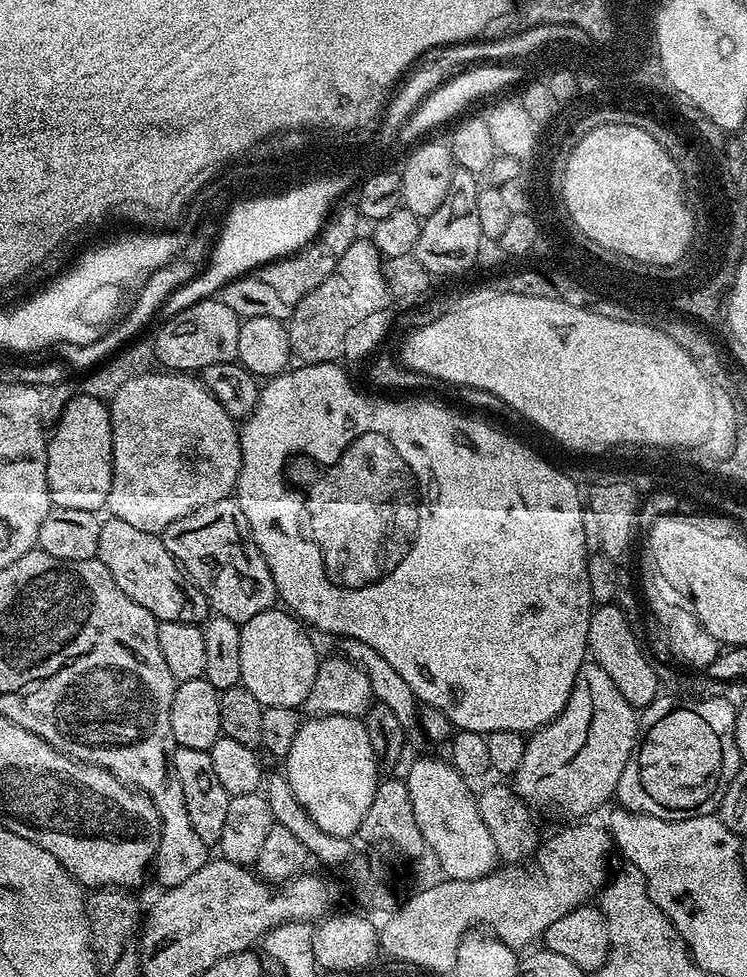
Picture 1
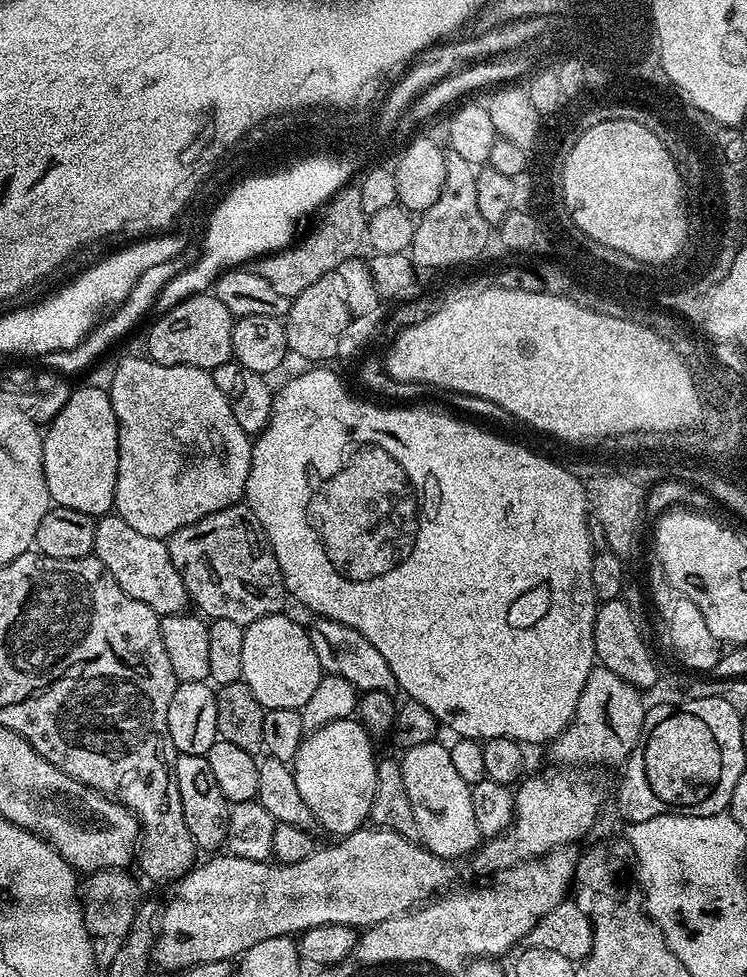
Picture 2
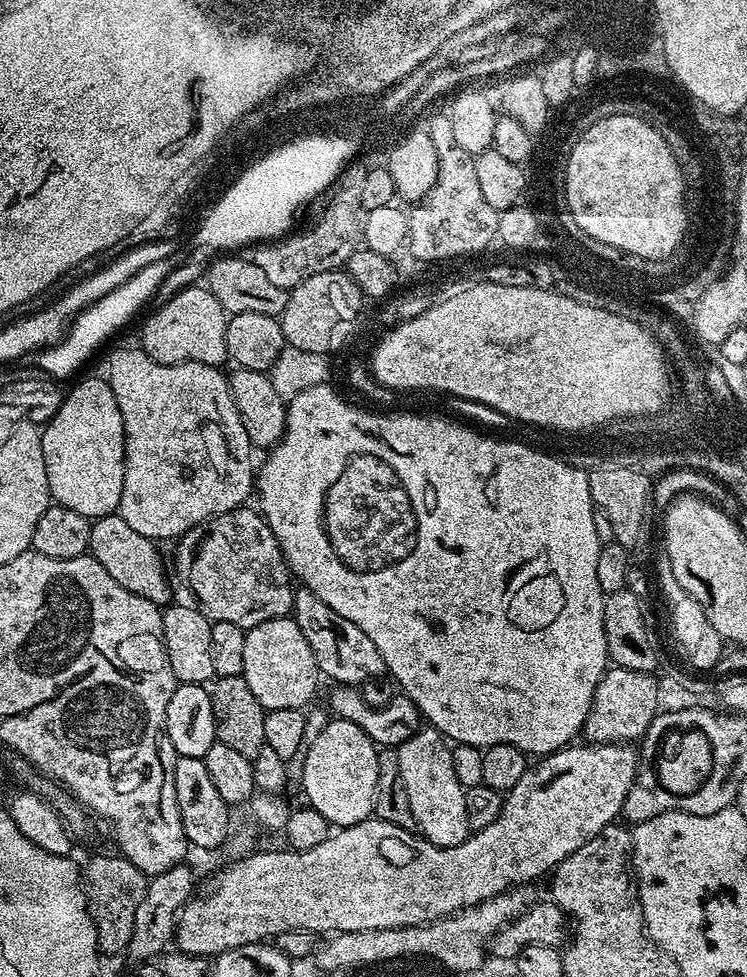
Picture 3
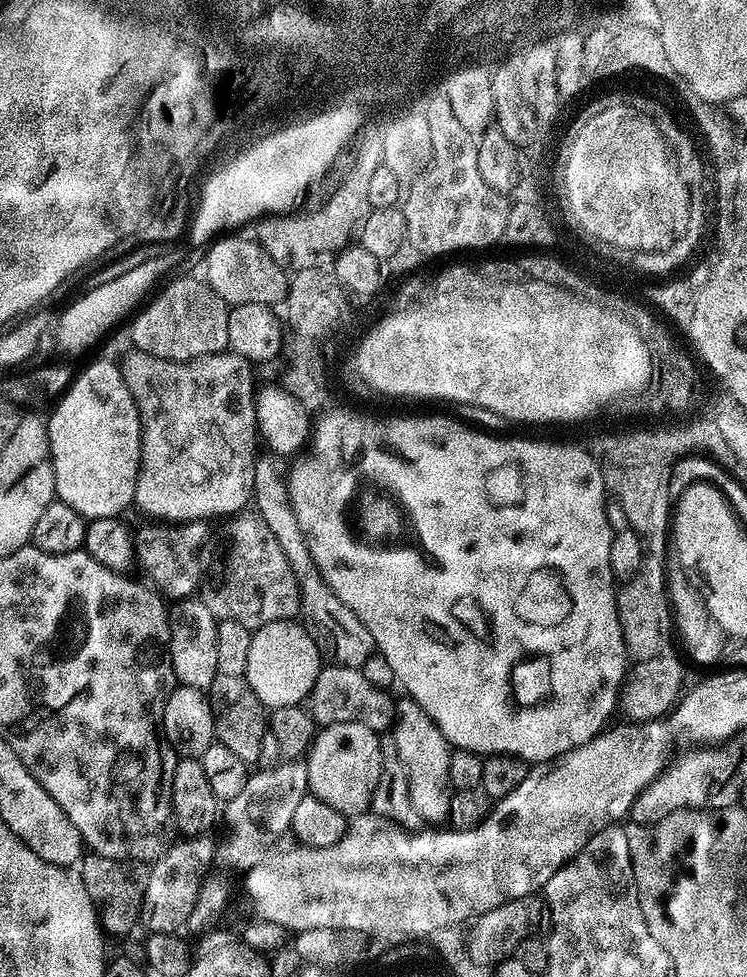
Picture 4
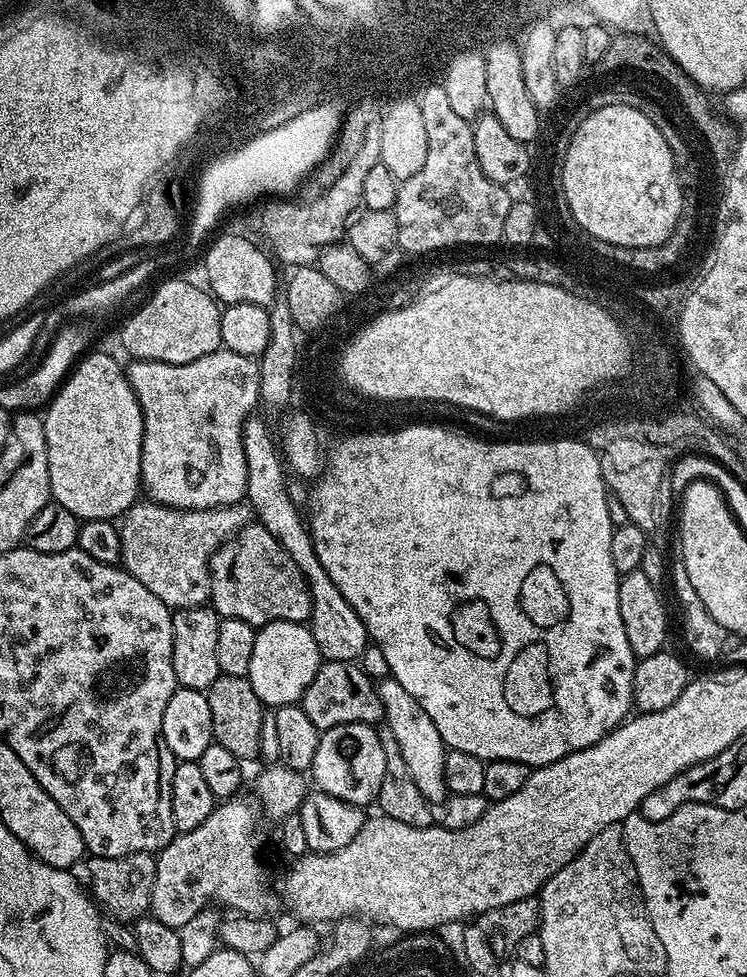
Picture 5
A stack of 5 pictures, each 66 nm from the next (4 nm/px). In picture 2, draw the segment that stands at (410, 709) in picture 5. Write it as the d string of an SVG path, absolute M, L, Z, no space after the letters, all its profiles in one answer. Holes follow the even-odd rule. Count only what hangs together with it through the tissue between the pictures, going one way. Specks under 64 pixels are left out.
M436 740L407 749L399 757L402 786L410 798L419 843L438 858L456 862L459 856L471 857L482 843L478 822L474 822L474 806L470 802L472 789L458 775L448 753L449 745Z

